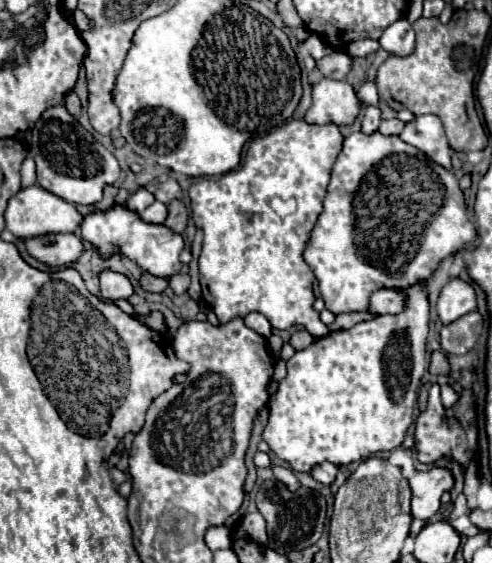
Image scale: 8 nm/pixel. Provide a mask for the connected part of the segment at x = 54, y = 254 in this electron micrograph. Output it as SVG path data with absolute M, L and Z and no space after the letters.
M43 234L25 240L27 254L49 268L67 266L83 252L83 240L75 234Z

